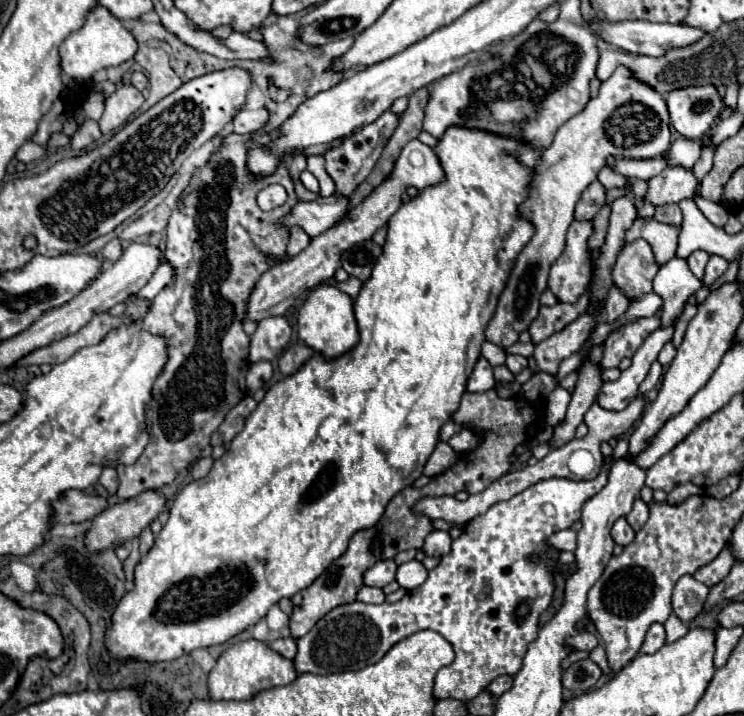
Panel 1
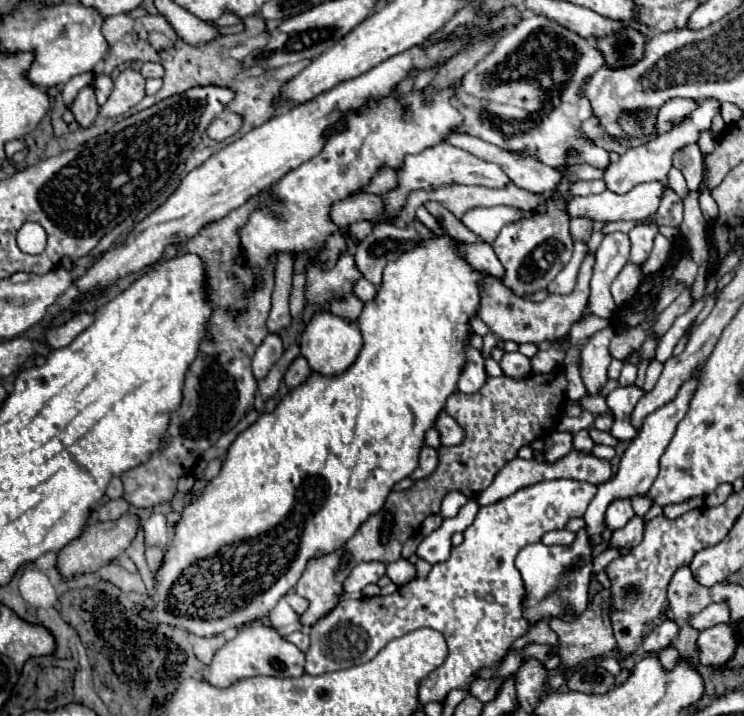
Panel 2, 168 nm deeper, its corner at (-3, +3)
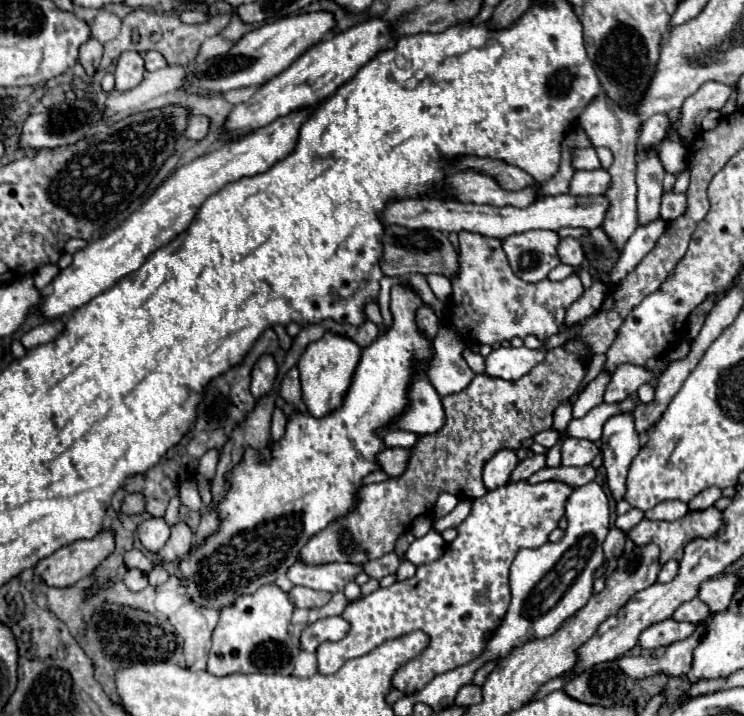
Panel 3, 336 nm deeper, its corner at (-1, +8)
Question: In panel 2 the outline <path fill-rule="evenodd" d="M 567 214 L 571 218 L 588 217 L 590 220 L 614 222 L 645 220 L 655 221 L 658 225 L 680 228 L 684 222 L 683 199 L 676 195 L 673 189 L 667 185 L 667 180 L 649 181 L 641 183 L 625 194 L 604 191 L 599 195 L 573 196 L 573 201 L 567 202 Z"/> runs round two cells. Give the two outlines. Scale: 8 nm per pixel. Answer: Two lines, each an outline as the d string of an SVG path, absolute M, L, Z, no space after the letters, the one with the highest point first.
M667 180L663 181L649 181L647 183L641 183L634 189L625 194L612 193L612 191L604 191L599 195L589 196L573 196L573 201L567 202L567 214L571 218L574 217L588 217L590 220L614 222L614 221L632 221L632 220L652 220L656 210L662 202L662 196L666 189Z
M668 188L662 196L662 202L656 210L652 221L657 222L658 225L680 228L684 222L684 205L683 199L676 195L673 189Z

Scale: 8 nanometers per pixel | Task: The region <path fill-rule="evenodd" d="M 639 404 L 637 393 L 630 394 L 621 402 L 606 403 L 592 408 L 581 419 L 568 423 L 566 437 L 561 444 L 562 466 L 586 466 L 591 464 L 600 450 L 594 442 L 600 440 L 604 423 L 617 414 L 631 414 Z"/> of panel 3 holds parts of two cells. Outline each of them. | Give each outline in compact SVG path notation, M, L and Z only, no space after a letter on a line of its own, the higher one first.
M637 393L630 394L621 402L606 403L602 401L602 404L592 408L586 416L581 419L571 420L568 423L565 438L581 438L596 442L600 440L604 423L609 418L617 416L617 414L631 414L634 411L634 407L638 404L639 398Z
M565 438L561 444L562 466L586 466L600 453L598 446L591 440Z

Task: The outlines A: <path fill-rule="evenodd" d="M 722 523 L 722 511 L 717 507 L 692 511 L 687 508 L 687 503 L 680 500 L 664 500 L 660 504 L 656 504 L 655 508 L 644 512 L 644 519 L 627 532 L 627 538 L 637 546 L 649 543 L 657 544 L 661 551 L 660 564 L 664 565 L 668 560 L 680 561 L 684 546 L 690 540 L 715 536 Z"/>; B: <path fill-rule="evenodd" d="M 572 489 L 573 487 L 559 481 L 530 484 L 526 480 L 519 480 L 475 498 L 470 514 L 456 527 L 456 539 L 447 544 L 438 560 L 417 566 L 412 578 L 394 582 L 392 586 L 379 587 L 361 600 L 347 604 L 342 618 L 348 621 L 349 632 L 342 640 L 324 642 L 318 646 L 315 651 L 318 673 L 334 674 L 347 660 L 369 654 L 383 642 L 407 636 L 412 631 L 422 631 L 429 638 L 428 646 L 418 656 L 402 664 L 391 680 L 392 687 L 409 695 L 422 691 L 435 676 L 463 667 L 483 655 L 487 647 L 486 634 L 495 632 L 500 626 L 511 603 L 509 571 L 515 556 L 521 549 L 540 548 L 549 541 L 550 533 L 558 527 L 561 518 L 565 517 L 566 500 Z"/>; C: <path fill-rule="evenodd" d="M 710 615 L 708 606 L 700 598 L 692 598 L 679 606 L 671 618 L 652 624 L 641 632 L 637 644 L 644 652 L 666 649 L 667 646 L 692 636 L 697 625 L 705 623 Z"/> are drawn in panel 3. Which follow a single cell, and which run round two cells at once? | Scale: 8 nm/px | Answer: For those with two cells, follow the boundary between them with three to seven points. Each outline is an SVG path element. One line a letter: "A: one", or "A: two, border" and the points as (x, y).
A: two, border (689, 510), (678, 519), (671, 521), (644, 519)
B: one
C: two, border (671, 617), (678, 621), (697, 624)

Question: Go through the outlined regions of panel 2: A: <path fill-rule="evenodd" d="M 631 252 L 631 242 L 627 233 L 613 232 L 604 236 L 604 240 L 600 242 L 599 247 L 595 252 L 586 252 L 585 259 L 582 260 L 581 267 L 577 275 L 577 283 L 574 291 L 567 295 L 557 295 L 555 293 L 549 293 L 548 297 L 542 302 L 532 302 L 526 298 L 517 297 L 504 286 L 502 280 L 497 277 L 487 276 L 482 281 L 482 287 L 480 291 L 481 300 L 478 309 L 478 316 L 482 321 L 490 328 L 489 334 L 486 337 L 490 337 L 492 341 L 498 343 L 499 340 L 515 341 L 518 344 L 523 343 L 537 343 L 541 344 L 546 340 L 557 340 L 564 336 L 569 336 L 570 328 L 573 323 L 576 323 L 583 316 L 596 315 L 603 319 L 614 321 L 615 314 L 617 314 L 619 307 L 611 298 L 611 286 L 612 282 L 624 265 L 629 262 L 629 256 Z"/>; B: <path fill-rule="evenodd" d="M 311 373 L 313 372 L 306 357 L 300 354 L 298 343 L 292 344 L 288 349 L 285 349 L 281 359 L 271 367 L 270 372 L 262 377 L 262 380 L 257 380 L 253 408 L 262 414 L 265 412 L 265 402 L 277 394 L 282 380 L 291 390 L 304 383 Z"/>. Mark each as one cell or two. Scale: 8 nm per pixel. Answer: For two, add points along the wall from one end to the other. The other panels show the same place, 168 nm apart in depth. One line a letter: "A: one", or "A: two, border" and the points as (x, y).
A: two, border (595, 252), (589, 281), (589, 295), (582, 313), (583, 315)
B: two, border (299, 354), (286, 367), (282, 376), (283, 379)

